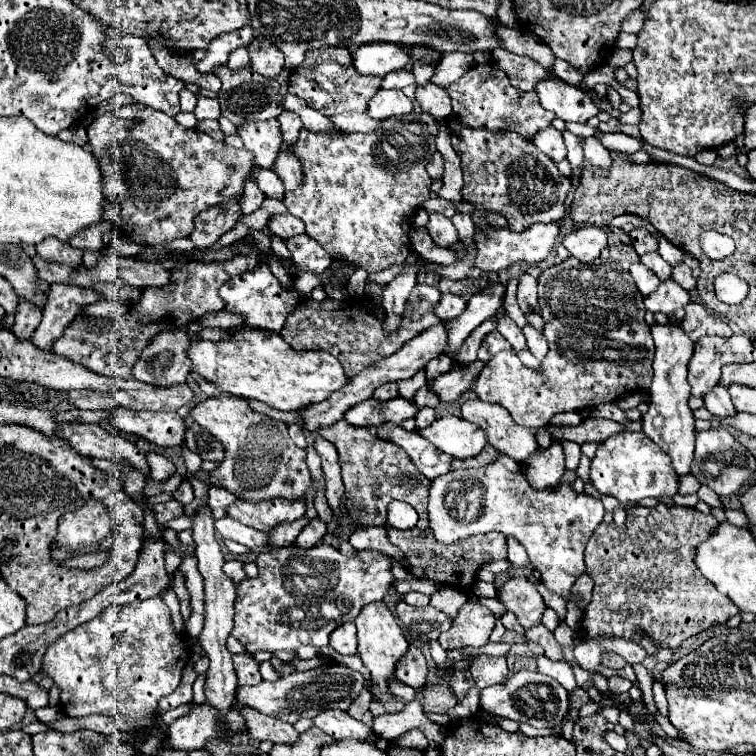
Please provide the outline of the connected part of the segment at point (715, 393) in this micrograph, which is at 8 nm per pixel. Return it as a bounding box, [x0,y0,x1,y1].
[703,386,737,418]

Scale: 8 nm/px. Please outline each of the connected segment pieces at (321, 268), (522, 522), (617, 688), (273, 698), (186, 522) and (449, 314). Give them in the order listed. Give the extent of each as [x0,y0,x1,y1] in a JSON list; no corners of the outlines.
[[285,234,331,274],[429,454,603,600],[609,676,633,694],[227,664,365,734],[163,514,193,532],[435,294,467,322]]

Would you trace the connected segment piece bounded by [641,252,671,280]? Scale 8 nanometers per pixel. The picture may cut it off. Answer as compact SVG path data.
M655 252L645 254L645 256L641 256L641 262L643 262L647 268L651 268L651 270L657 274L659 280L669 280L669 278L671 278L669 264L667 264L659 254L655 254Z

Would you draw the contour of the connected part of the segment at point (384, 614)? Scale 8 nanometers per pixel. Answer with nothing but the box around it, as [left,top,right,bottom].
[355,602,409,702]

